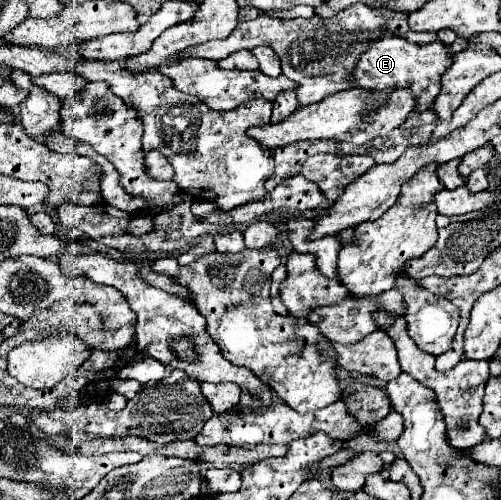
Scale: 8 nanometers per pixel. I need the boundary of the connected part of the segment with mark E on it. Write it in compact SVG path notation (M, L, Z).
M384 35L360 57L360 61L354 67L356 71L352 71L352 75L356 75L356 87L370 89L376 95L384 95L384 97L388 97L392 93L392 89L410 87L418 101L416 109L426 111L426 109L430 109L432 97L438 95L440 75L450 65L452 65L452 53L440 41L434 41L428 45L416 45L402 37Z

